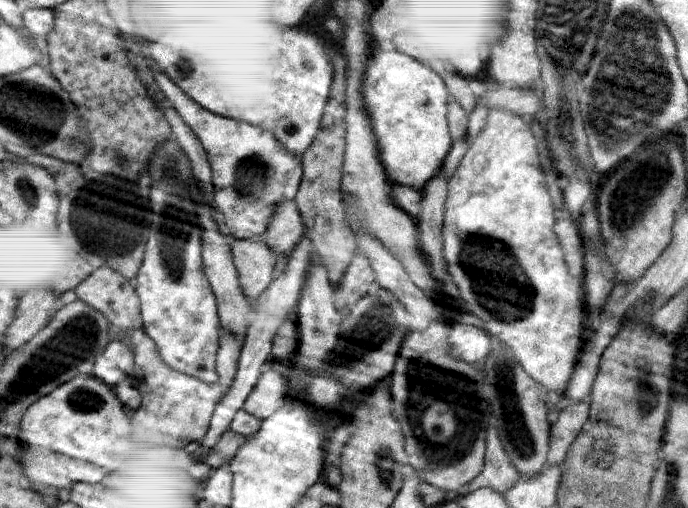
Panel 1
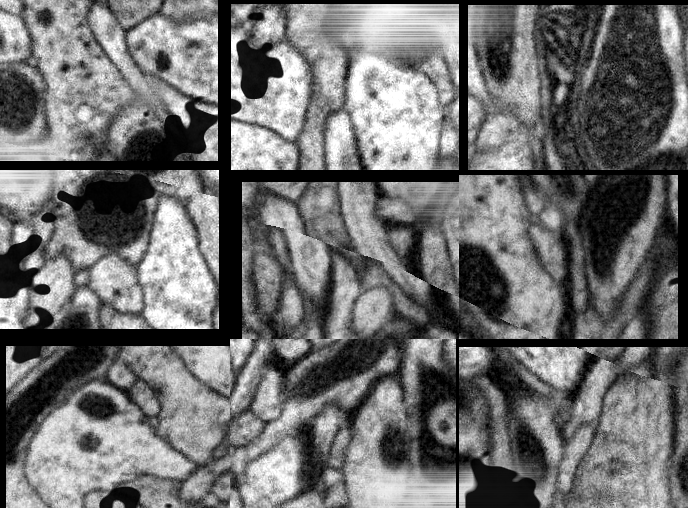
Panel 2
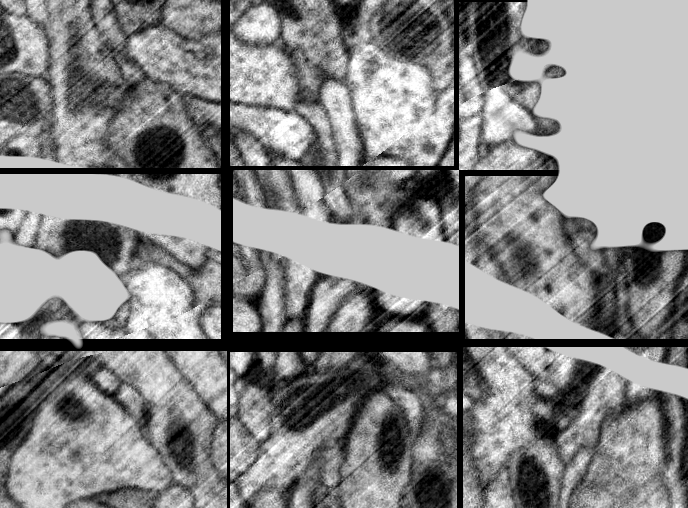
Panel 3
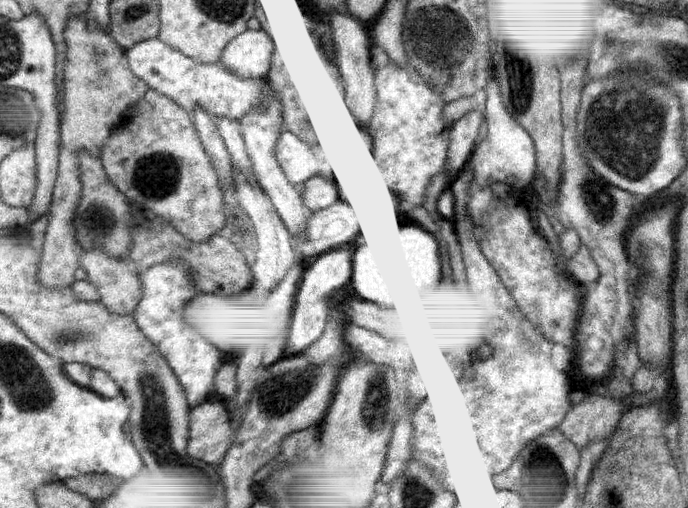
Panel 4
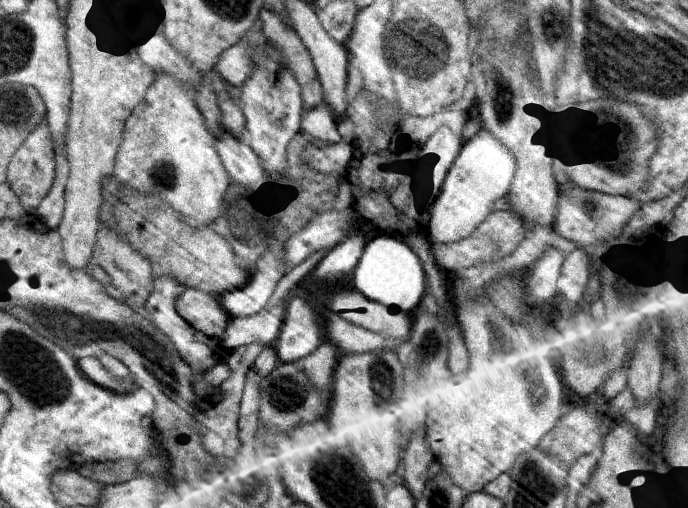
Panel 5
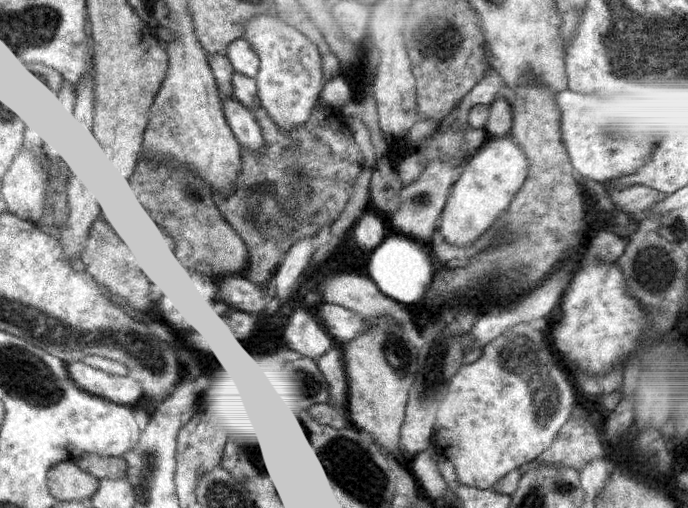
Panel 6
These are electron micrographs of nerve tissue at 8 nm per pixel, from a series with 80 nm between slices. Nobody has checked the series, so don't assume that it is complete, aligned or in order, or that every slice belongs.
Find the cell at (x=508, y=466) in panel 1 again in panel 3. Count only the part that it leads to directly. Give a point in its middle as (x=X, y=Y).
(x=499, y=502)

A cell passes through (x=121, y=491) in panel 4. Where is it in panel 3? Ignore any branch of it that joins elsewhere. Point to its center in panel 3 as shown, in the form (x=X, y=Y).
(x=175, y=506)

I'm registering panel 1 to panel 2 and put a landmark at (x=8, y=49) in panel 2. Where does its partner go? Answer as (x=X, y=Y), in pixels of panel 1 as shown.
(x=30, y=62)

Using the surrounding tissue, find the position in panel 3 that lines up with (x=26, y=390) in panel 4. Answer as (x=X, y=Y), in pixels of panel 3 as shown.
(x=53, y=397)

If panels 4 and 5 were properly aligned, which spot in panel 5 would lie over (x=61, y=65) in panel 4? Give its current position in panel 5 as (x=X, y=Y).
(x=69, y=62)

